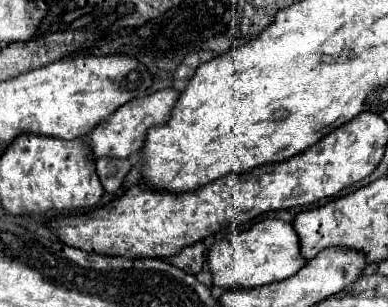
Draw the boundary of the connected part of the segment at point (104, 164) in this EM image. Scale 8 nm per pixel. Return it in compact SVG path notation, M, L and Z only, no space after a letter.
M105 157L105 159L99 159L97 161L97 175L101 179L101 185L105 187L107 193L115 193L125 175L129 173L131 169L131 161L129 159L111 159L111 157Z

